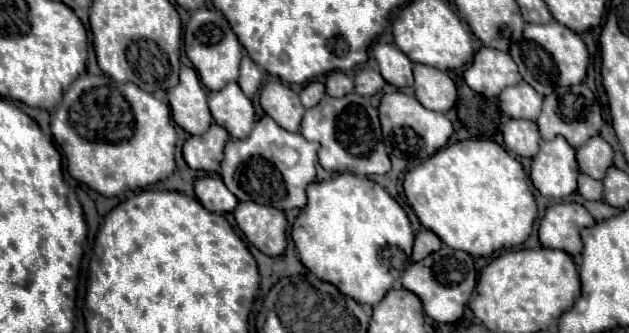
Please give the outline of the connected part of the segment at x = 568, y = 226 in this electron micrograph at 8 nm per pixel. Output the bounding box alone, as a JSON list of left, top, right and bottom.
[540,202,594,256]

